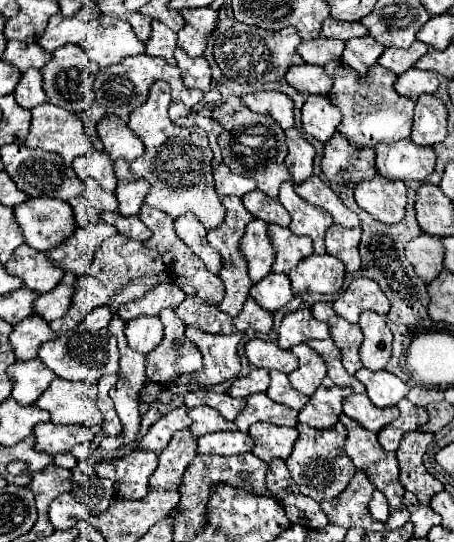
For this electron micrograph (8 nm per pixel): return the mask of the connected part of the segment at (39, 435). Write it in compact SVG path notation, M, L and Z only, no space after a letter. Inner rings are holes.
M52 422L38 424L34 428L34 450L44 454L66 454L72 452L74 446L88 442L94 432L88 426L74 424L74 426L54 426Z

